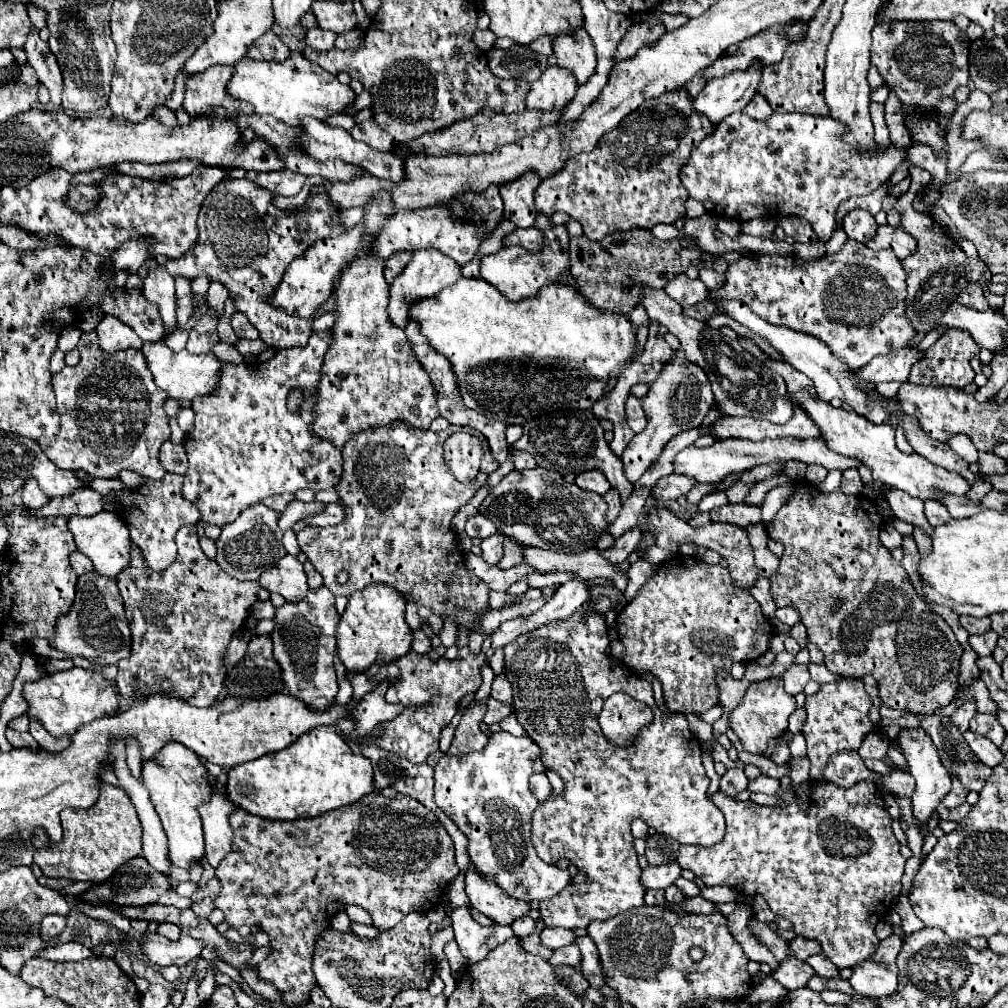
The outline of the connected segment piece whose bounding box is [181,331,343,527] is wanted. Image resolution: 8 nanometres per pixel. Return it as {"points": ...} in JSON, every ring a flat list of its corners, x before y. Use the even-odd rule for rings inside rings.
{"points":[[321,331,313,333,305,347,281,349,265,363,221,363,219,389,193,401,195,429,185,437,189,469,183,475,181,495,199,509,201,523,223,527,233,523,243,509,261,503,265,497,281,493,295,495,299,489,333,489,339,483,343,471,341,453,329,441,319,441,319,437,311,433,311,409,303,405,303,413,287,413,287,393,295,385,299,385,299,389,315,389,327,341,331,341,331,337,327,337,327,331]]}

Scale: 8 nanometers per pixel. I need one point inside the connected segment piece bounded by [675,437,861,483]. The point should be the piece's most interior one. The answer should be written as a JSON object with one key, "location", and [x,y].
{"location":[714,463]}

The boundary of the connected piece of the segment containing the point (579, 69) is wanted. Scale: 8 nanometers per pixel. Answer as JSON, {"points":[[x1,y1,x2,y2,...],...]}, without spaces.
{"points":[[577,29,573,35,555,37,553,51,557,57,557,65,569,69,575,75,577,85,583,85,595,73,595,47,585,29]]}

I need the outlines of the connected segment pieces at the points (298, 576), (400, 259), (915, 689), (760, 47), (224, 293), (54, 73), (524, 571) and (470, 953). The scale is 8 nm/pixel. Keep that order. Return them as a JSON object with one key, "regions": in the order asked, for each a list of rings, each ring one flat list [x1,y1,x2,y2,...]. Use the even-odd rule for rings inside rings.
{"regions":[[[285,555,277,565,267,569,257,583,269,593,283,595,287,601,295,601,295,597,303,597,303,593,309,591,303,565,293,555]],[[409,251,409,253,393,253,393,255,385,261,385,279,387,279,389,285,391,285,393,279,407,267,407,263,411,261,411,257,413,257,411,251]],[[795,481,793,485,793,495,779,509,773,525,769,525,769,537,785,545,779,573,769,577,775,605,797,609,809,641,823,651,825,665,831,673,845,677,863,677,865,673,871,673,879,683,881,699,887,707,933,715,949,705,957,691,963,649,945,619,933,613,915,593,901,563,893,561,889,549,879,543,883,521,875,513,875,505,861,495,843,495,839,489,823,493,807,481,799,481,799,485],[837,599,843,601,843,607,831,613]],[[781,27,765,29,763,33,757,33,755,37,741,41,737,45,735,55,719,57,719,61,715,61,715,65,709,65,703,71,703,77,705,77,705,81,711,81,711,79,721,77,731,71,747,71,755,61,759,61,761,65,779,63,789,45,791,45,791,41,783,35]],[[213,281,211,287,209,287,209,291,207,291,207,301,209,301,209,305,219,313,219,317,221,317,221,313,223,313,223,303,225,303,227,297,229,297,227,287,225,287,223,283,219,283,219,281]],[[31,27,27,41,23,45,23,51,27,55,27,63,35,69,39,83,43,83,49,93,51,93,51,103,49,109,57,111,61,107,61,87,63,87,63,77,59,73,59,65,55,61,55,55,51,53,47,41,39,39,39,29]],[[469,553,465,557,465,565,467,565,467,569,471,569,471,573,475,573,479,579,483,579,489,585,489,589,501,591,501,593,505,593,513,583,517,583,521,579,525,581,531,573,537,573,529,565,517,565,517,567,511,567,511,569,503,571,499,567,487,565,481,557,477,557,473,553]],[[459,907,451,913,455,941,459,945,461,955,467,959,469,965,479,963,487,957,489,951,493,951,497,945,505,943,509,937,513,937,513,929,503,925,483,927,479,925,471,913,469,907]]]}

